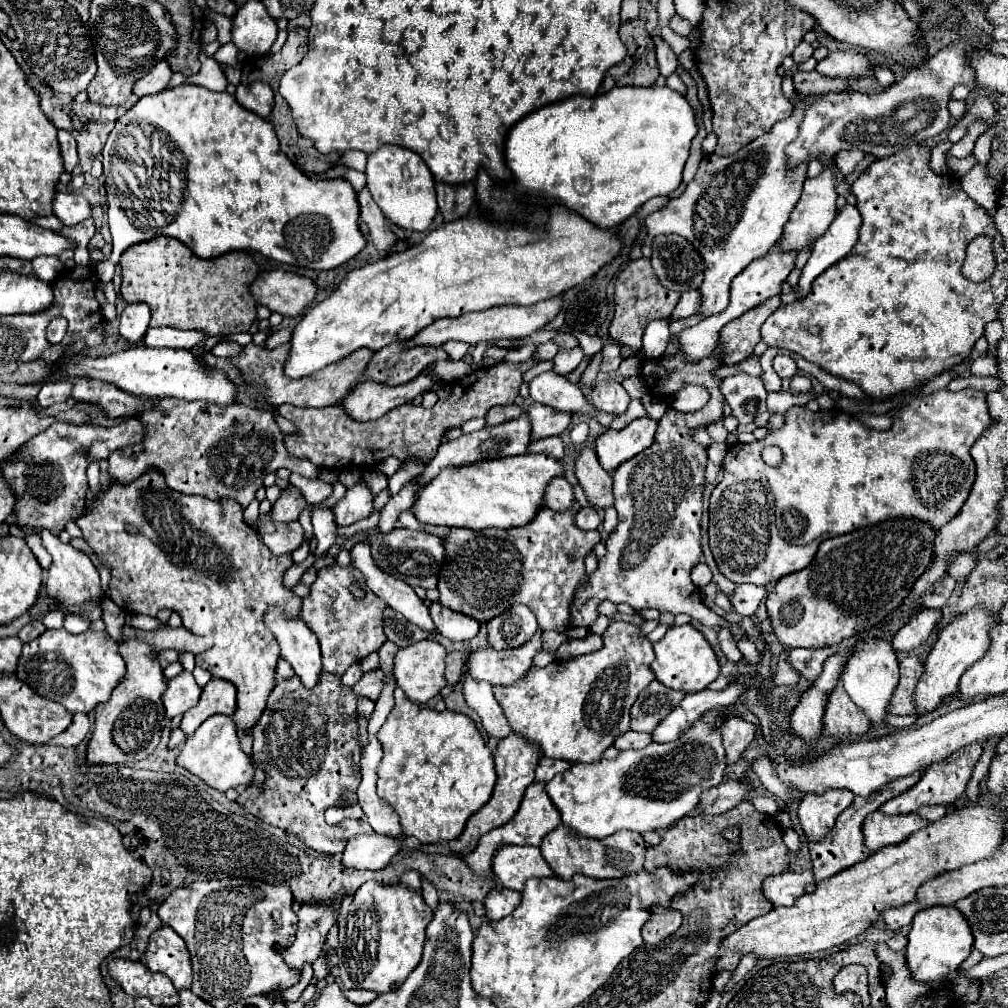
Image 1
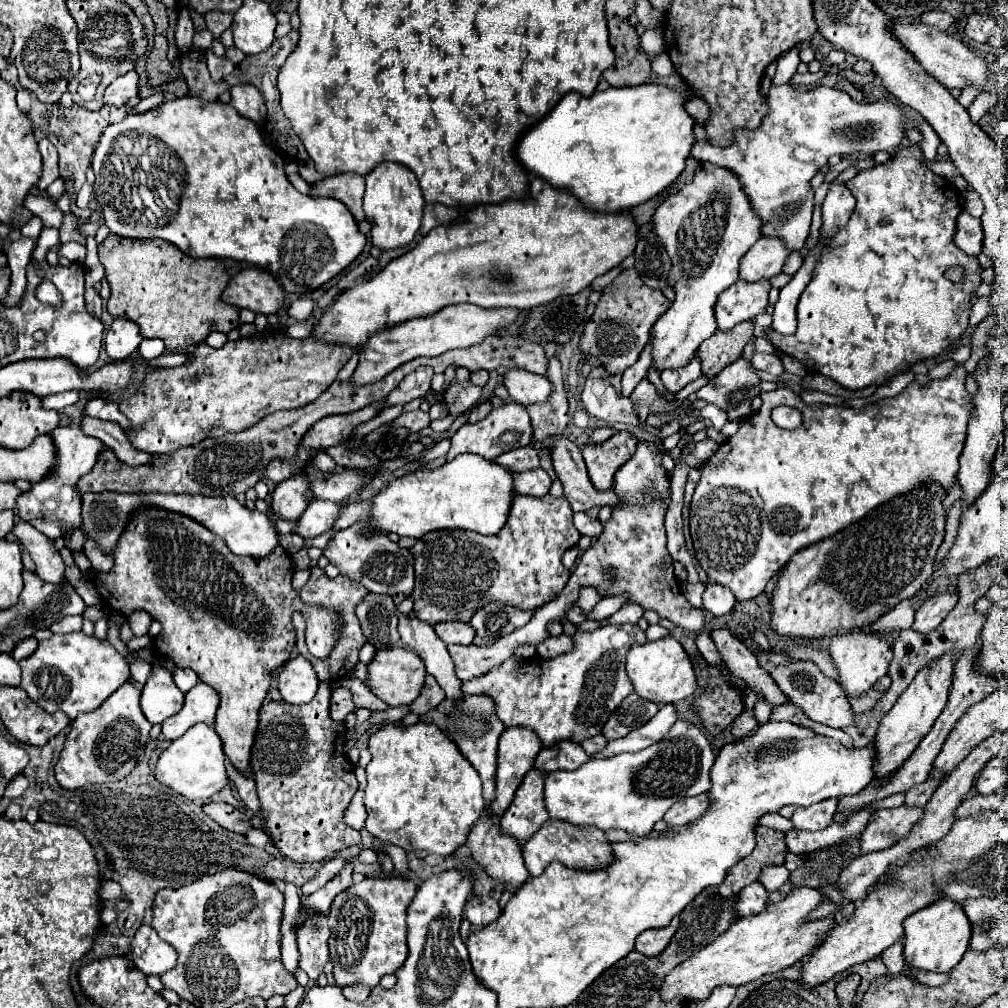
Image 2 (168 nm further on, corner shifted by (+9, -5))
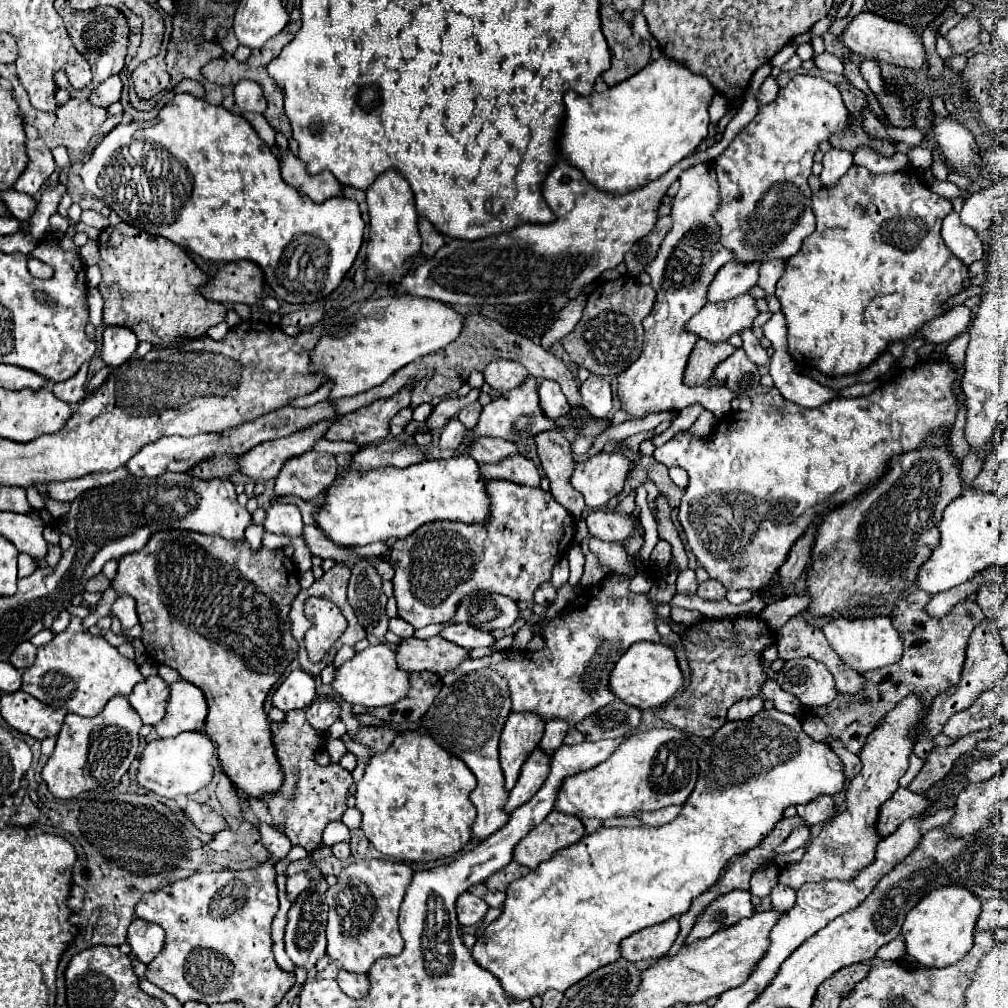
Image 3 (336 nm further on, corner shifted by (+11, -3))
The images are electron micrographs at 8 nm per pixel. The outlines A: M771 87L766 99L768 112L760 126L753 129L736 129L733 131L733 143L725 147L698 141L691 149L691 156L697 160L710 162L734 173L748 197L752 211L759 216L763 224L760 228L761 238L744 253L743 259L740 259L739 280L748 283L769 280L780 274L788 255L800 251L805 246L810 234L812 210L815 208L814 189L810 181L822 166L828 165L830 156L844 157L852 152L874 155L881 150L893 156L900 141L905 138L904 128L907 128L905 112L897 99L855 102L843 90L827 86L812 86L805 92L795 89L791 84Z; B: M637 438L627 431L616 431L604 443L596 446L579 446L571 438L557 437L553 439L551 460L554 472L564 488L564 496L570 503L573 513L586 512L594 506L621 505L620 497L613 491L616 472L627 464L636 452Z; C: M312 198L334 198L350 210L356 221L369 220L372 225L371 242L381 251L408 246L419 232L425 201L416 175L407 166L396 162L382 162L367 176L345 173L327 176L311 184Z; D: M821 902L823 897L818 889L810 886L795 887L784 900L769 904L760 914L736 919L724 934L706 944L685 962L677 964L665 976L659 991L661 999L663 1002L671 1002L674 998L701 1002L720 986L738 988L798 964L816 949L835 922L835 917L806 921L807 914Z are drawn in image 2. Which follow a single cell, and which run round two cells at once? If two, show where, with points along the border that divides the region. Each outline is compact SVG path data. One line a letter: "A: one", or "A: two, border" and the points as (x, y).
A: two, border (761, 237), (778, 236), (791, 251)
B: two, border (582, 446), (580, 453), (591, 483), (600, 491), (612, 489)
C: two, border (365, 177), (362, 208), (366, 218)
D: one

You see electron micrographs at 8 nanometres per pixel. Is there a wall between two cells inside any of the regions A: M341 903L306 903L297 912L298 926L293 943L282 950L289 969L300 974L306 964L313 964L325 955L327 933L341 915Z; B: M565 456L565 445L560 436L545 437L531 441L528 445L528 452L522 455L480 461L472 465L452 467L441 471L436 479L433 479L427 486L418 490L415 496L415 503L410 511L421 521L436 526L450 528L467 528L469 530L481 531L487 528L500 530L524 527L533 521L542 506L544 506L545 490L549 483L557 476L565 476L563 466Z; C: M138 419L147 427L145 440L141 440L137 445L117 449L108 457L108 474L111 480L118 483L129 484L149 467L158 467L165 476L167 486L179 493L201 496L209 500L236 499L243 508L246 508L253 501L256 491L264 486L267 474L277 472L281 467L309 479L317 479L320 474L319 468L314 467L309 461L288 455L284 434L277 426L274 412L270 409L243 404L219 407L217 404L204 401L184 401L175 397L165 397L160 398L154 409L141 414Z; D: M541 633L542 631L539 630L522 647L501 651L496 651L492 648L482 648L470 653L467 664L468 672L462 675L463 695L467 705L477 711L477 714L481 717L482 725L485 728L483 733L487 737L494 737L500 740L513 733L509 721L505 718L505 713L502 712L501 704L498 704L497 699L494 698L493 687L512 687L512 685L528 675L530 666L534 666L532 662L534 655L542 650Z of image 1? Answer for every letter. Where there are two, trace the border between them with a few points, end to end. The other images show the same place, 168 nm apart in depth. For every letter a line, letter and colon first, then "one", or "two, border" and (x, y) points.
A: one
B: two, border (528, 452), (548, 454), (561, 460)
C: one
D: two, border (467, 672), (474, 678), (485, 680), (494, 685)

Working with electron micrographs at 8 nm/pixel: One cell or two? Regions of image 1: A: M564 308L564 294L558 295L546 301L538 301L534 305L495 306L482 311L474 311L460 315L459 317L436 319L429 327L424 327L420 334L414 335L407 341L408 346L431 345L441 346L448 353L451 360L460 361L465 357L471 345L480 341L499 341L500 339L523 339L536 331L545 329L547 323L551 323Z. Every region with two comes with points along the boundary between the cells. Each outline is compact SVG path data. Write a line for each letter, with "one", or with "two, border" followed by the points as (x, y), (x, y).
A: two, border (440, 345), (450, 339), (463, 340), (470, 345)

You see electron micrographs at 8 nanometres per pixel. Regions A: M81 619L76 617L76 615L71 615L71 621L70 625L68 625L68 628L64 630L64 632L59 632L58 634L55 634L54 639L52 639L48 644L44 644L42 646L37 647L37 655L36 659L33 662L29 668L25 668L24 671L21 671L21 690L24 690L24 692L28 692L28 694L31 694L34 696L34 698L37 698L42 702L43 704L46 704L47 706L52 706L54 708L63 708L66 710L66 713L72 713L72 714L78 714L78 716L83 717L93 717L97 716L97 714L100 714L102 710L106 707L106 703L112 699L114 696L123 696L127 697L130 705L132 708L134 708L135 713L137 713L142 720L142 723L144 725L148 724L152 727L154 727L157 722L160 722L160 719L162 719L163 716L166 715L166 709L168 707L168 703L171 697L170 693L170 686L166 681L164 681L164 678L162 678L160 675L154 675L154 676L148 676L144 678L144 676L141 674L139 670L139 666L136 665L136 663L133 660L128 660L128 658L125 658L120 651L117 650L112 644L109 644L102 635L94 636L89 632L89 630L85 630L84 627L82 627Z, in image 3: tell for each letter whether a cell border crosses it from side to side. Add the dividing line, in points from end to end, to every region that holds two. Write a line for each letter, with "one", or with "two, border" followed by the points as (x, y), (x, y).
A: two, border (145, 680), (140, 681), (127, 697)

